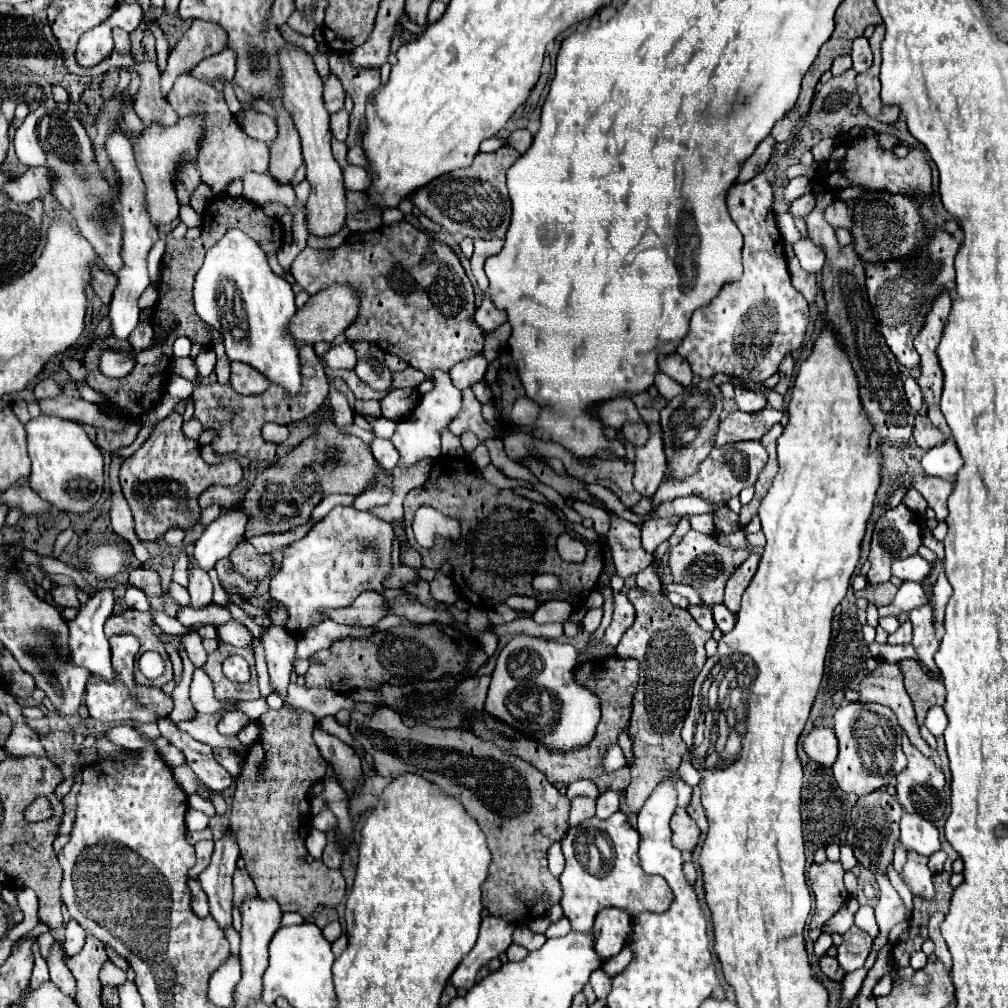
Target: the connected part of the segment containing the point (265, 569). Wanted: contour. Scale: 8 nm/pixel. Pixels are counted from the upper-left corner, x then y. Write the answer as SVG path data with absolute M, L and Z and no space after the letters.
M242 540L234 552L230 554L230 560L246 580L262 580L268 576L274 568L274 560L270 554L258 554L254 546L248 540Z

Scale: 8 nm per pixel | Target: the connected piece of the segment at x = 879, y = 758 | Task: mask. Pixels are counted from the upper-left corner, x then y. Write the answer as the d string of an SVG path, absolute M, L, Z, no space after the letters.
M862 702L844 704L834 712L832 728L840 746L838 758L832 764L832 774L836 784L846 794L870 794L882 786L888 786L888 782L906 768L906 756L900 748L902 728L890 708Z

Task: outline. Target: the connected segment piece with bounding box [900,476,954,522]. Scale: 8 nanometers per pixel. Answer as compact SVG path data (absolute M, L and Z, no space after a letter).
M906 476L906 480L900 482L900 486L906 486L906 488L916 488L926 500L928 500L928 506L936 512L936 518L938 520L946 520L948 516L948 508L946 508L946 500L948 496L952 494L954 486L942 478L922 478L922 476Z

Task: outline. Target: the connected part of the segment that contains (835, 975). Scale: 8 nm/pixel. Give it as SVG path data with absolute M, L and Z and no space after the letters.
M822 956L822 960L820 960L820 968L822 968L822 972L824 972L830 980L834 980L834 982L842 982L842 978L844 978L844 970L840 968L840 964L838 964L836 958Z

